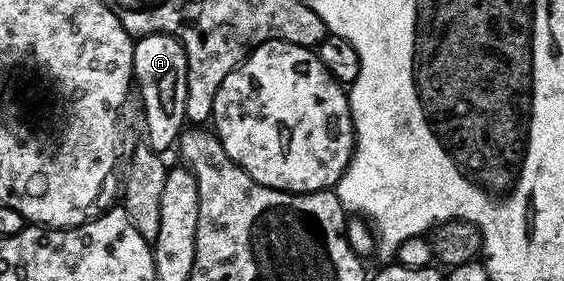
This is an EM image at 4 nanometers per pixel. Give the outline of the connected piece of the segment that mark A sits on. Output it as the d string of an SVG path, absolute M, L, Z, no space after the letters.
M143 35L134 44L134 78L136 95L142 98L142 115L146 118L145 142L159 153L177 144L178 136L187 126L186 54L182 42L174 35Z

